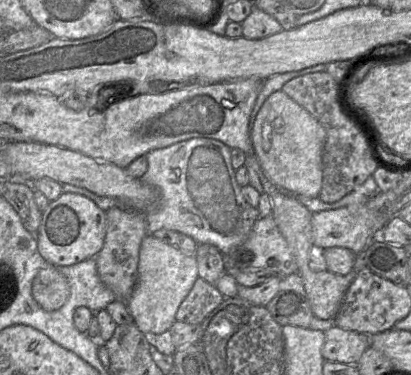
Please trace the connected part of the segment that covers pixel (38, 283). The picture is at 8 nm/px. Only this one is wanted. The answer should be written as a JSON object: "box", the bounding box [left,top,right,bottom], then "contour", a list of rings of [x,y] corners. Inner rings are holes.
{"box":[32,263,70,311],"contour":[[[48,263],[33,279],[32,296],[43,310],[56,311],[70,297],[68,280],[57,266]]]}

